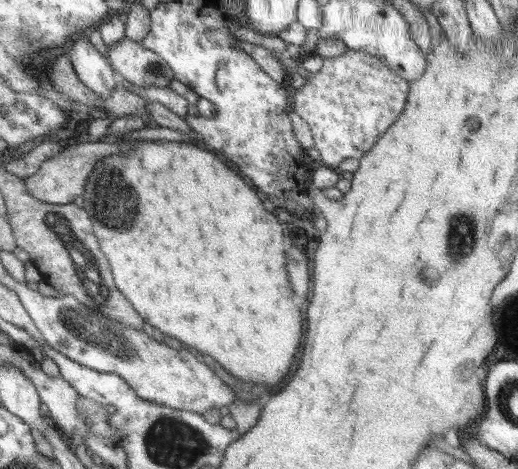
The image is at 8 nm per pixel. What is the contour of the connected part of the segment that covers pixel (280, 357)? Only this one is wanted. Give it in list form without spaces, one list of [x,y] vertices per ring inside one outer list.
[[[139,140],[127,153],[118,153],[105,157],[98,162],[96,169],[90,173],[85,185],[84,205],[82,207],[94,219],[94,235],[102,239],[102,251],[106,251],[106,259],[110,259],[113,268],[113,278],[116,286],[126,291],[126,299],[134,307],[138,307],[142,319],[160,329],[166,336],[175,337],[184,347],[198,350],[198,353],[210,355],[223,368],[224,374],[260,385],[275,385],[284,375],[288,375],[294,355],[302,337],[302,313],[292,301],[288,271],[286,271],[286,243],[284,229],[276,215],[264,209],[260,195],[248,185],[236,171],[232,171],[216,153],[200,149],[196,142],[177,142],[174,140]]]

